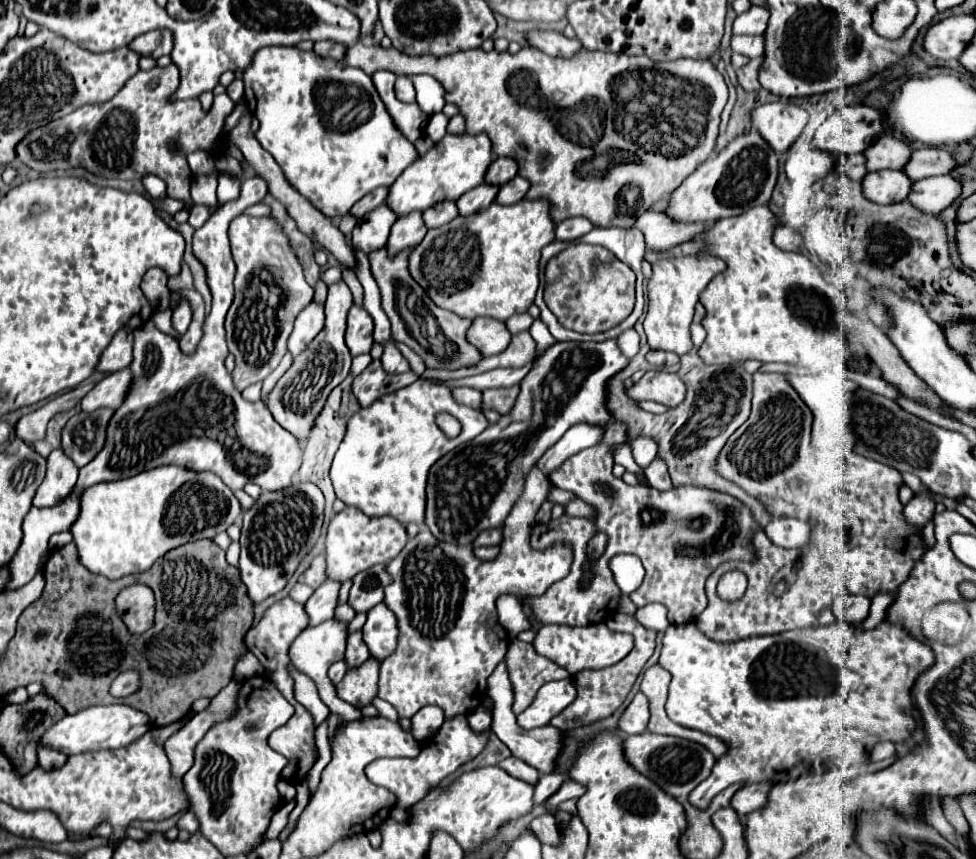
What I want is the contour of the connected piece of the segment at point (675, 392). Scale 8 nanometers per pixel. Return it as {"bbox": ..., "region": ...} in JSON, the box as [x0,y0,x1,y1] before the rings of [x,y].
{"bbox":[629,372,685,406],"region":[[[647,372],[629,394],[639,400],[653,400],[665,406],[679,406],[685,400],[685,384],[677,374],[669,372]]]}

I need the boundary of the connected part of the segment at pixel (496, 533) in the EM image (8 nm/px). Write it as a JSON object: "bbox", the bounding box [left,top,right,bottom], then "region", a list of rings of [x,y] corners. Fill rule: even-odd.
{"bbox":[473,528,503,548],"region":[[[491,528],[491,530],[483,530],[483,532],[475,538],[473,546],[475,546],[475,548],[479,548],[479,546],[499,546],[501,540],[503,540],[503,530],[501,530],[501,528]]]}

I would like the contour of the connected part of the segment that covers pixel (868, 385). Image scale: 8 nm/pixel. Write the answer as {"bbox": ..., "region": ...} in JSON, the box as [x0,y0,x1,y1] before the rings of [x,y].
{"bbox":[855,373,900,400],"region":[[[863,373],[858,375],[858,378],[856,376],[855,382],[864,389],[875,392],[876,394],[881,394],[892,400],[897,400],[900,396],[896,386],[887,382],[882,377],[874,377],[873,375]]]}

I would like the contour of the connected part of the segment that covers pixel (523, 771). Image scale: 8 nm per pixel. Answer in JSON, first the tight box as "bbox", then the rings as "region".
{"bbox":[499,756,539,786],"region":[[[509,756],[509,758],[503,760],[503,762],[499,762],[499,766],[501,766],[505,772],[509,772],[511,776],[515,776],[515,778],[527,782],[527,784],[533,784],[533,786],[535,786],[537,780],[539,780],[539,772],[533,770],[533,766],[525,764],[525,762],[521,762],[521,760],[513,758],[513,756]]]}

